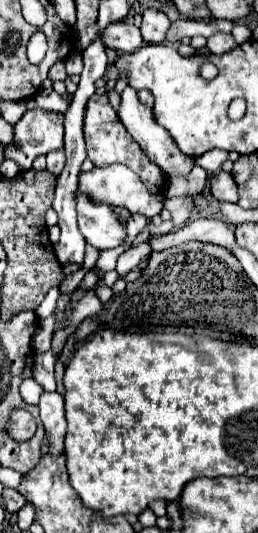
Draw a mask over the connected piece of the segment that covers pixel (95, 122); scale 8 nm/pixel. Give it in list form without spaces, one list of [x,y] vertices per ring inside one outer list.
[[[94,94],[88,104],[86,104],[86,114],[84,114],[84,140],[86,140],[86,150],[88,150],[88,158],[94,162],[94,166],[108,166],[108,164],[114,164],[114,162],[120,162],[120,164],[126,164],[130,170],[134,170],[144,186],[152,192],[152,194],[158,194],[162,192],[164,188],[164,182],[166,182],[166,176],[160,168],[156,168],[148,156],[140,150],[138,142],[132,140],[132,136],[124,130],[124,124],[120,122],[118,114],[114,112],[114,108],[110,106],[108,102],[108,96],[106,94]]]

